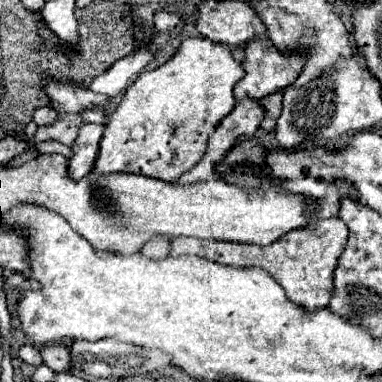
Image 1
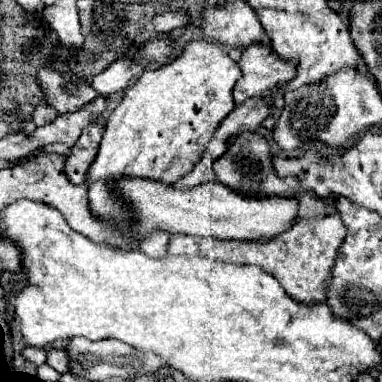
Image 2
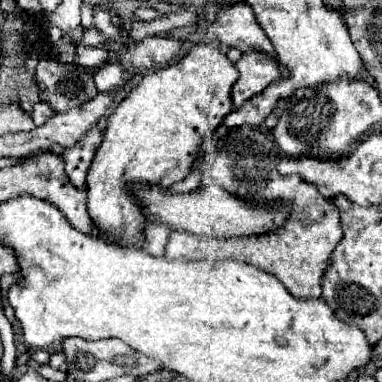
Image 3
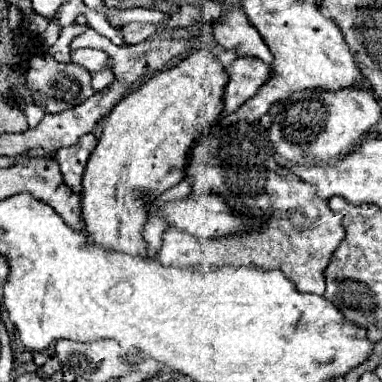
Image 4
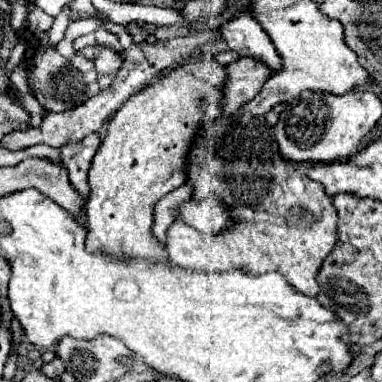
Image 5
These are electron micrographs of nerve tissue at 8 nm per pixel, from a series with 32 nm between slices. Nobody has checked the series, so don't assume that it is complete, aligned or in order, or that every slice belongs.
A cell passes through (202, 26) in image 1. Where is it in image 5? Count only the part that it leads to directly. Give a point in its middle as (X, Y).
(244, 35)

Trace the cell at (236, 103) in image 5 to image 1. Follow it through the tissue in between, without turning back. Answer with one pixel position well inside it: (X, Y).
(266, 71)

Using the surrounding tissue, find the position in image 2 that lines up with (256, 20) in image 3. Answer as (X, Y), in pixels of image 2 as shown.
(256, 20)

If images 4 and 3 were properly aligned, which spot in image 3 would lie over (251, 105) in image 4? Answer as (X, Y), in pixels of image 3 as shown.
(256, 103)

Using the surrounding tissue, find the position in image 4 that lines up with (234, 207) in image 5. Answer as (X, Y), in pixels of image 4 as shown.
(229, 209)

